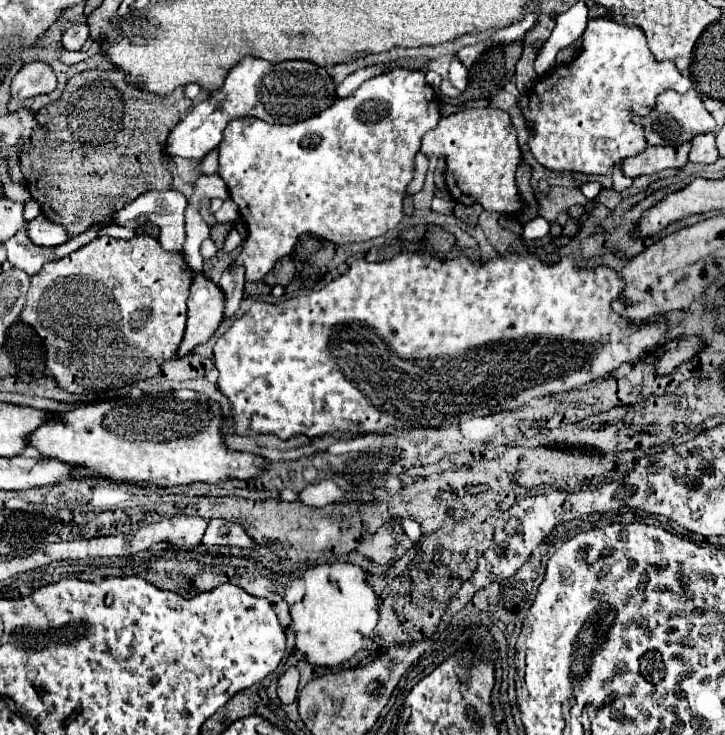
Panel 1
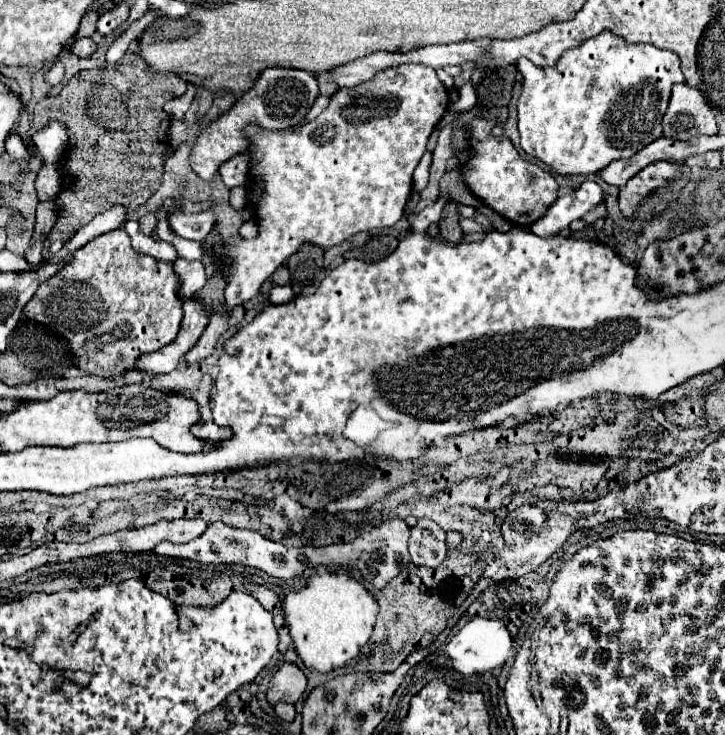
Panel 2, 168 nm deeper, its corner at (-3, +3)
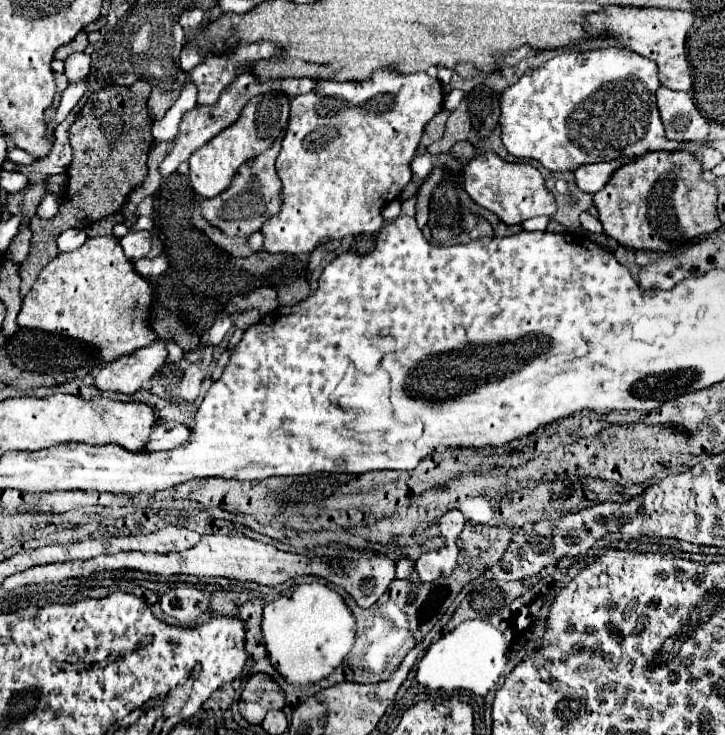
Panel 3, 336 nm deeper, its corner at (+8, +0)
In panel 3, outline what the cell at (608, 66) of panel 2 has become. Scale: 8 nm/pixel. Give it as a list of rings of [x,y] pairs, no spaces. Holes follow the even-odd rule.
[[[604,48],[604,50],[590,50],[590,52],[572,52],[566,50],[554,58],[550,58],[548,62],[544,62],[540,68],[528,70],[514,86],[508,86],[504,90],[504,94],[500,96],[500,130],[502,130],[502,142],[506,146],[506,150],[516,156],[516,158],[532,158],[538,160],[544,168],[552,170],[552,172],[564,172],[564,170],[576,170],[576,166],[584,166],[584,164],[592,164],[592,162],[606,162],[606,160],[618,160],[618,158],[630,158],[630,156],[638,156],[644,154],[648,148],[650,150],[680,150],[682,142],[670,142],[664,136],[664,126],[660,122],[658,116],[658,108],[656,108],[656,96],[654,92],[658,90],[660,82],[658,82],[658,74],[656,74],[656,64],[632,50],[626,48]]]

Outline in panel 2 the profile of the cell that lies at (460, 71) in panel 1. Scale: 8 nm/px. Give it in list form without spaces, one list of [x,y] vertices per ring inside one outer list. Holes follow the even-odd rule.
[[[465,83],[461,89],[459,89],[459,99],[455,103],[451,103],[451,111],[455,113],[461,113],[461,111],[469,111],[473,105],[475,105],[477,97],[475,97],[475,89],[473,89],[473,83]]]

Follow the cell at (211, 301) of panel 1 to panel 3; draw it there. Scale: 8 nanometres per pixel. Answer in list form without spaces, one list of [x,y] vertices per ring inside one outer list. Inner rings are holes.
[[[152,342],[132,354],[120,356],[106,364],[96,376],[92,386],[98,390],[112,390],[120,394],[134,394],[140,390],[154,372],[164,364],[164,342]]]

